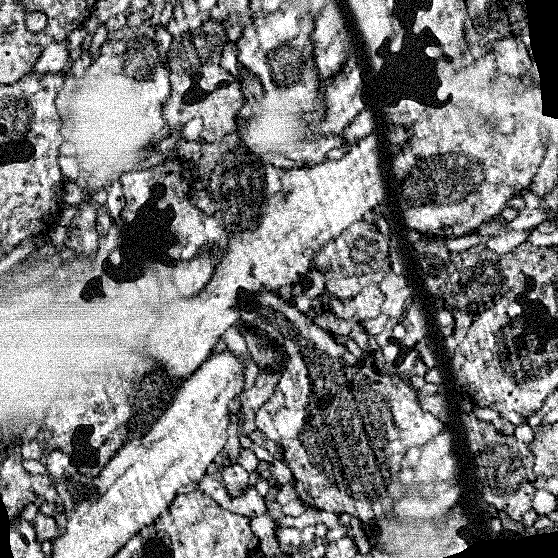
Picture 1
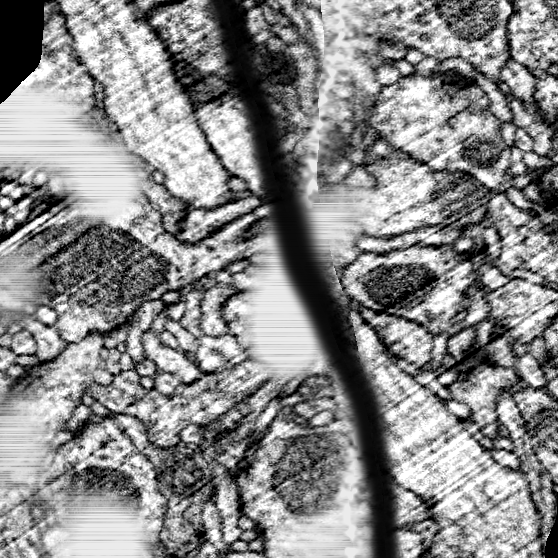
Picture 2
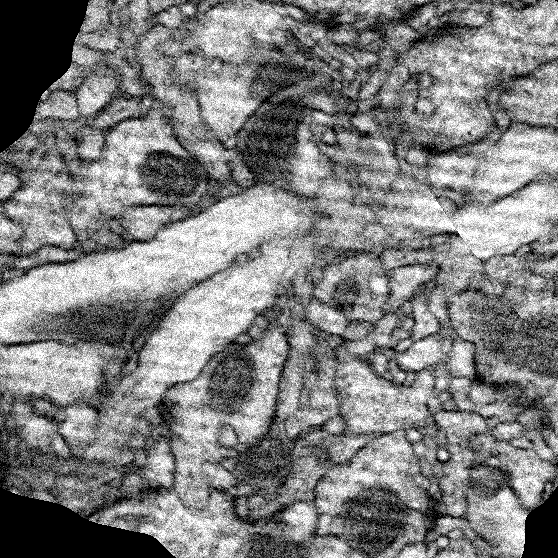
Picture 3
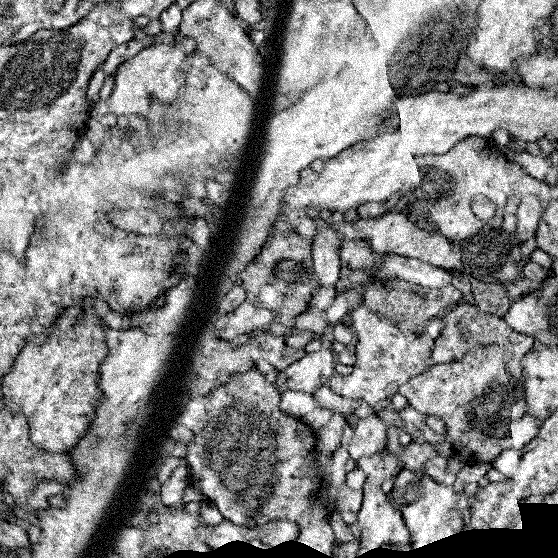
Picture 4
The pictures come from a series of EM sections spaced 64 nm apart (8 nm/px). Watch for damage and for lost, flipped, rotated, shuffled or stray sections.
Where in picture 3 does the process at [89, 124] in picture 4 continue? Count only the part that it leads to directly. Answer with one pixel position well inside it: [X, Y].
[363, 59]

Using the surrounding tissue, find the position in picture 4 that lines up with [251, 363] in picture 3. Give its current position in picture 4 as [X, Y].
[409, 225]

